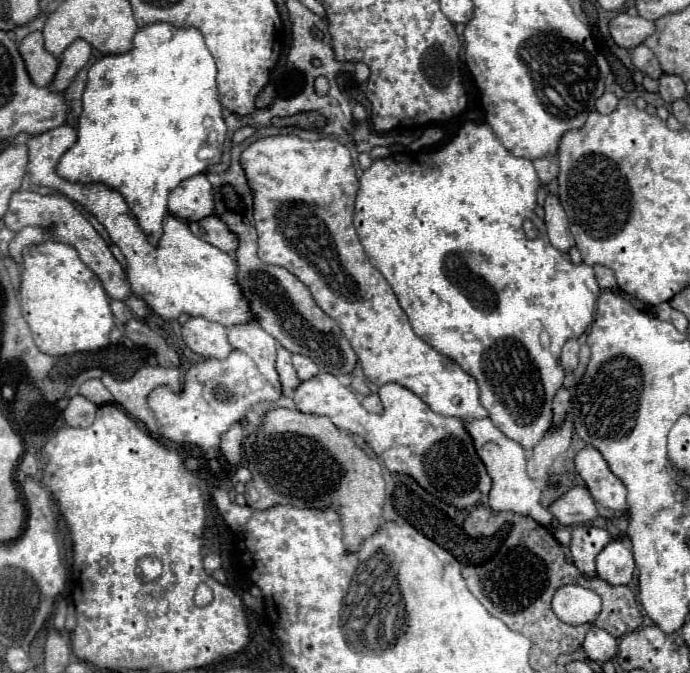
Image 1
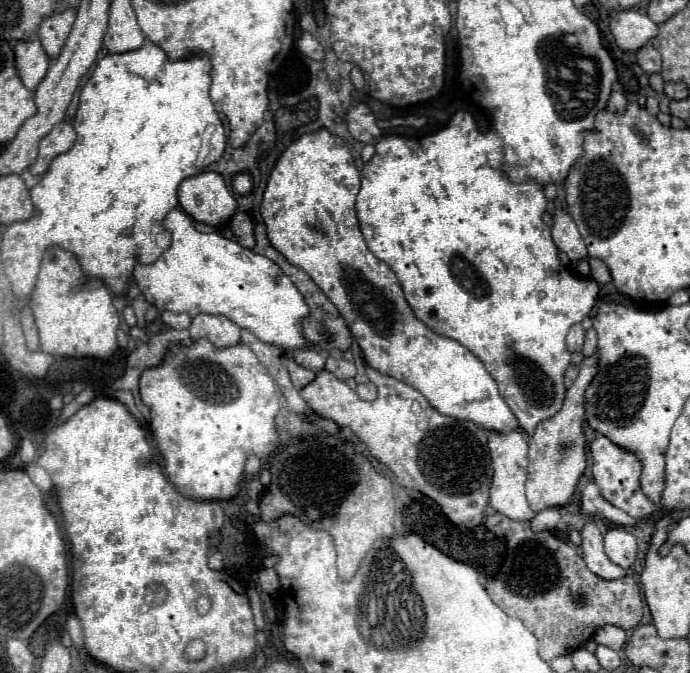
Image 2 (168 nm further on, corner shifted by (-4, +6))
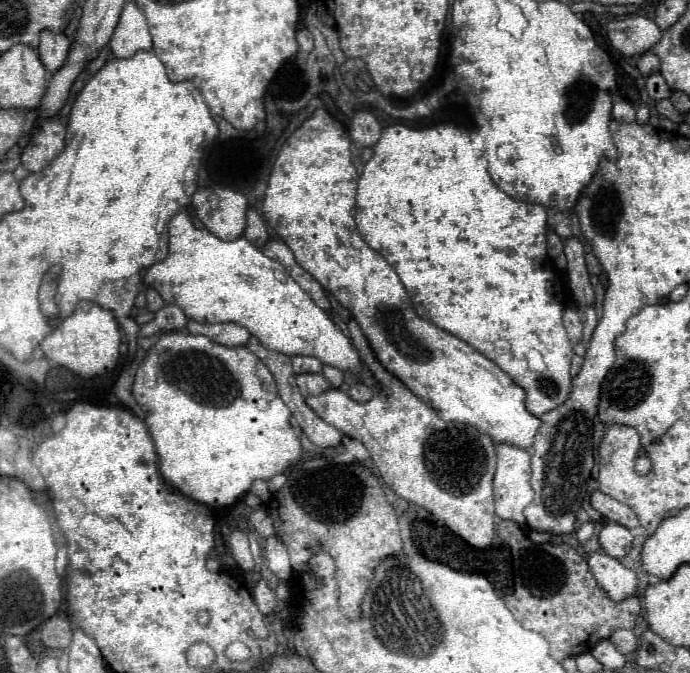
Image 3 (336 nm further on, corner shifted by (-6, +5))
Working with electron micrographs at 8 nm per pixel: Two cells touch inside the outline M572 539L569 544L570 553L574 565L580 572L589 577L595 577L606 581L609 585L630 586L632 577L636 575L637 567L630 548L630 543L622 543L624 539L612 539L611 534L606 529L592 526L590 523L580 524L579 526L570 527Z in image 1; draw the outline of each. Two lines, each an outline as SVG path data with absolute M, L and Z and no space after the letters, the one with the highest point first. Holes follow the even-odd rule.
M590 523L570 527L572 539L569 544L574 565L589 577L596 576L595 559L610 543L611 534L606 529Z
M611 539L610 543L600 551L600 554L596 556L595 568L596 576L612 586L626 585L630 586L632 577L636 575L637 567L630 548L630 543L622 543L624 539Z

